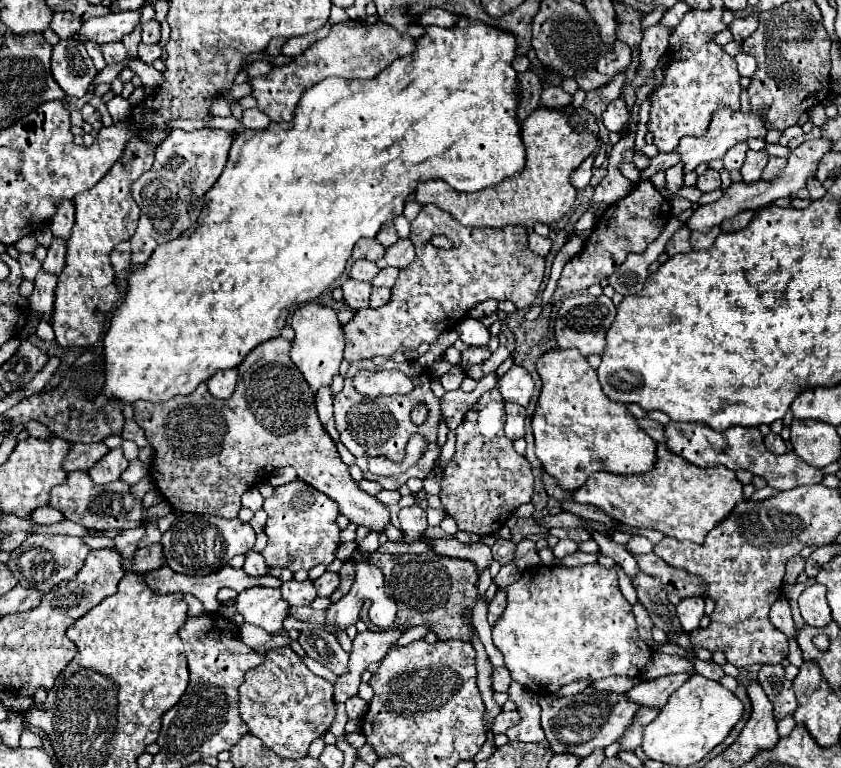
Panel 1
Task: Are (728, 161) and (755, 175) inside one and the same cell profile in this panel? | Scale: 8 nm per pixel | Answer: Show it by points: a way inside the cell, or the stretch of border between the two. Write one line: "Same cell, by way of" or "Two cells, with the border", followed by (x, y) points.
Two cells, with the border (740, 170), (743, 166), (743, 163), (745, 162), (747, 151), (750, 149)

